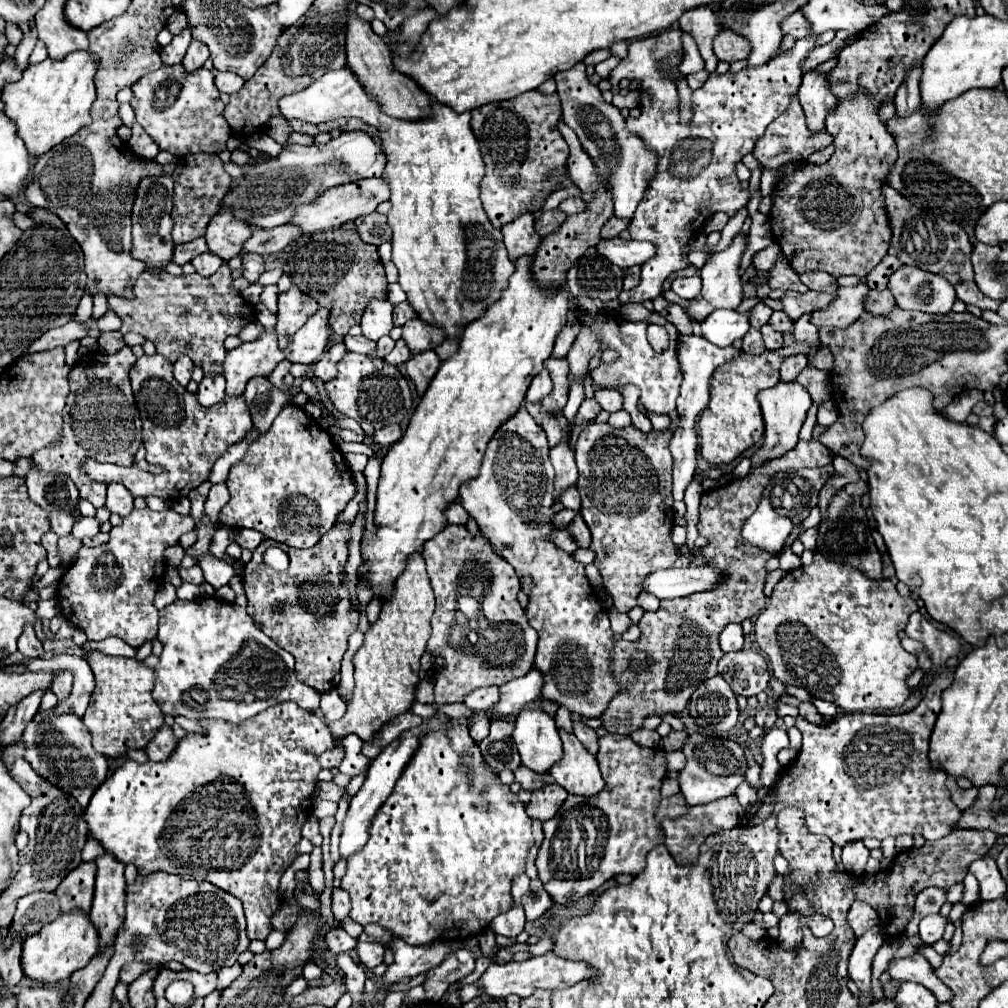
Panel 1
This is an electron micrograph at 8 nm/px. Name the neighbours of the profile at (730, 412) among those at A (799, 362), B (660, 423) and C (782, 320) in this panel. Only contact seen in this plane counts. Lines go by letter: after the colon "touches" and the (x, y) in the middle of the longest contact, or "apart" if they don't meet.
A: touches (779, 369)
B: apart
C: apart

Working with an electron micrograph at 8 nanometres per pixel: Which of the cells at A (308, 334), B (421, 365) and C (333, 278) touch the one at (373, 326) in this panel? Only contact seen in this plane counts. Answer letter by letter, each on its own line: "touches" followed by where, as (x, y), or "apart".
A: apart
B: apart
C: touches (366, 305)

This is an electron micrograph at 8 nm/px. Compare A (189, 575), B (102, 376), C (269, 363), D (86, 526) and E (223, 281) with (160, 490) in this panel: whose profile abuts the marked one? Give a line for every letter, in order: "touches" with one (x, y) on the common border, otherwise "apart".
A: apart
B: touches (100, 462)
C: touches (234, 395)
D: apart
E: touches (164, 357)

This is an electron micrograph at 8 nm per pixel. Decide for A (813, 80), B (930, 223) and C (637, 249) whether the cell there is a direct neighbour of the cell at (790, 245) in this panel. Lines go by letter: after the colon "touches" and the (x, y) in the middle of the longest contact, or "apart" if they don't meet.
A: touches (828, 113)
B: touches (886, 216)
C: apart

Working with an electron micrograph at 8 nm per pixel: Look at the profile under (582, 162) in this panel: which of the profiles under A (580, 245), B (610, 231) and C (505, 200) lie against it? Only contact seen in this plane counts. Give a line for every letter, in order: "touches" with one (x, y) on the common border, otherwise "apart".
A: touches (596, 182)
B: apart
C: touches (563, 139)

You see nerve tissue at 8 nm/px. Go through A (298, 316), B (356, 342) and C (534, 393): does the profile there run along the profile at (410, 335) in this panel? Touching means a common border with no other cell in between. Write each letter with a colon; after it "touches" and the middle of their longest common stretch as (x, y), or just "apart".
A: apart
B: apart
C: apart

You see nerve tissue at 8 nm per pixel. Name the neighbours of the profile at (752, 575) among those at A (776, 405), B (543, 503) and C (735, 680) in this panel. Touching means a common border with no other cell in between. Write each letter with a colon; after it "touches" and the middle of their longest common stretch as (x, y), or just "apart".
A: touches (779, 456)
B: touches (613, 679)
C: touches (717, 663)

